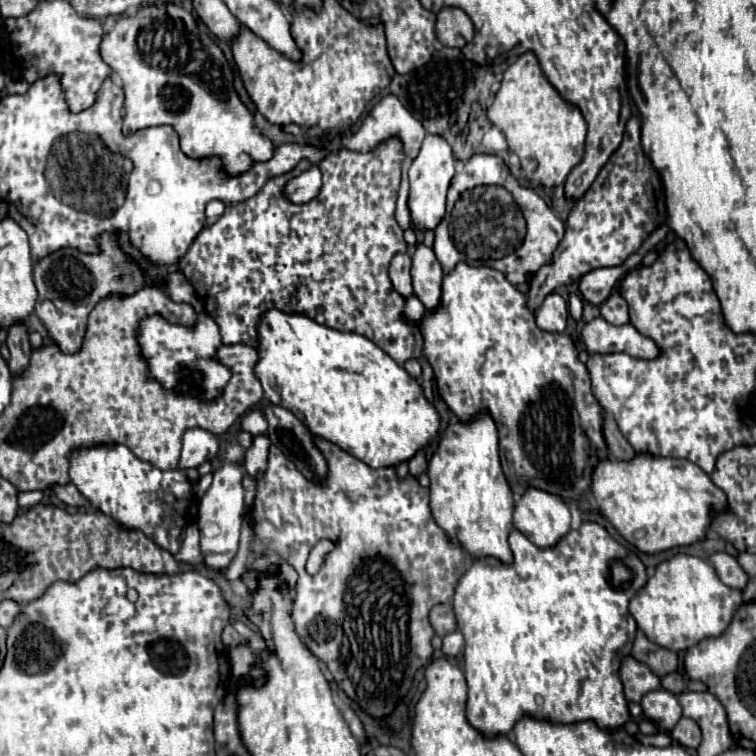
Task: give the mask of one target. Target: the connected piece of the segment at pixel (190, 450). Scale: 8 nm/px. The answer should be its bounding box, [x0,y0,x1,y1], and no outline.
[179,427,219,469]

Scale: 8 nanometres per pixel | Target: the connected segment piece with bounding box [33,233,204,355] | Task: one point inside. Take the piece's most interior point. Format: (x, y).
(70, 283)

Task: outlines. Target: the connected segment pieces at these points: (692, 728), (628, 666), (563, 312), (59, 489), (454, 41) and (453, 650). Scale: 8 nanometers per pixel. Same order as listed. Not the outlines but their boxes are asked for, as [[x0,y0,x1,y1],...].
[[671,717,701,749],[619,655,661,703],[535,293,567,333],[53,483,90,509],[435,7,473,47],[443,631,463,657]]

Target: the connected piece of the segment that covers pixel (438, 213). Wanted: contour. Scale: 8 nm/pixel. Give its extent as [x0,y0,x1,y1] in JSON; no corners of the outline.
[409,135,455,229]

